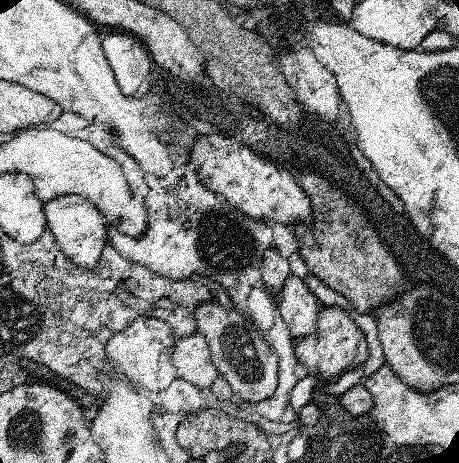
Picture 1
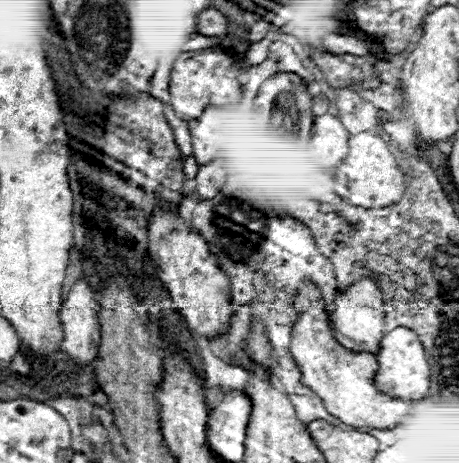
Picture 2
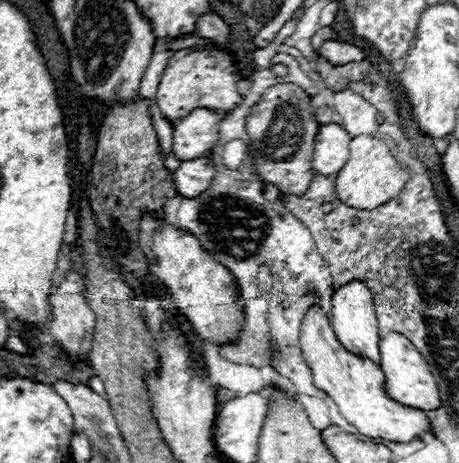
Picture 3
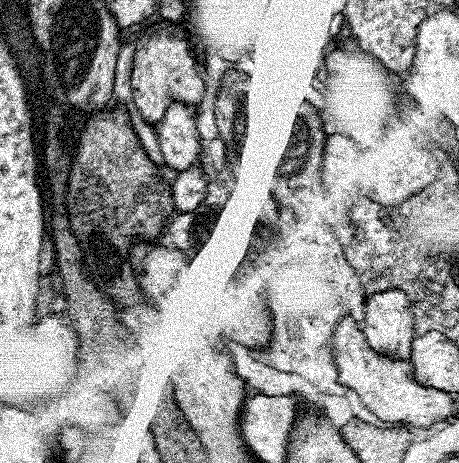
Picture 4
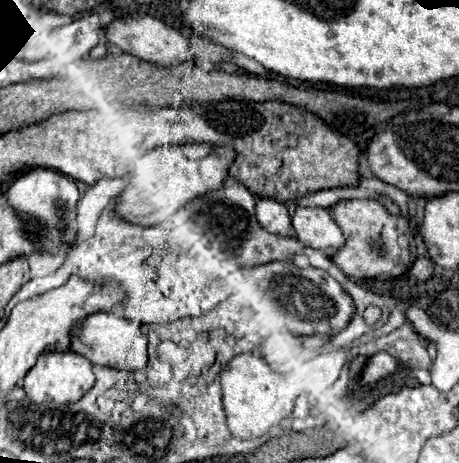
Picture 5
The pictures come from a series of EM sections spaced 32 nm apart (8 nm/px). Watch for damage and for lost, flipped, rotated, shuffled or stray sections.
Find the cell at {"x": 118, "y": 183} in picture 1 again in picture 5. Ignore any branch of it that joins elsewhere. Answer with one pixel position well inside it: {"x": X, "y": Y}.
{"x": 41, "y": 325}

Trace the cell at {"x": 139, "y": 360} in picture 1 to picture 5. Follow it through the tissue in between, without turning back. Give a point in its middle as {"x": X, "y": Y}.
{"x": 253, "y": 399}

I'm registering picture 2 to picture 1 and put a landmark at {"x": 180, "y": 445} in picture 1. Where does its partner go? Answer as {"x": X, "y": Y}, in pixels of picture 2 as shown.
{"x": 383, "y": 75}

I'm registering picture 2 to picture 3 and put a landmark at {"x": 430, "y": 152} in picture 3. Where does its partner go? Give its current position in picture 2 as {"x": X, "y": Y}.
{"x": 435, "y": 153}

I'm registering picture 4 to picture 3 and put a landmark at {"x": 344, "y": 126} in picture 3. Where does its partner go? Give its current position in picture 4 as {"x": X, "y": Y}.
{"x": 350, "y": 135}

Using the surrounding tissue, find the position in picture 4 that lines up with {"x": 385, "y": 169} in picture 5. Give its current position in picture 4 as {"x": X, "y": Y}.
{"x": 103, "y": 87}

